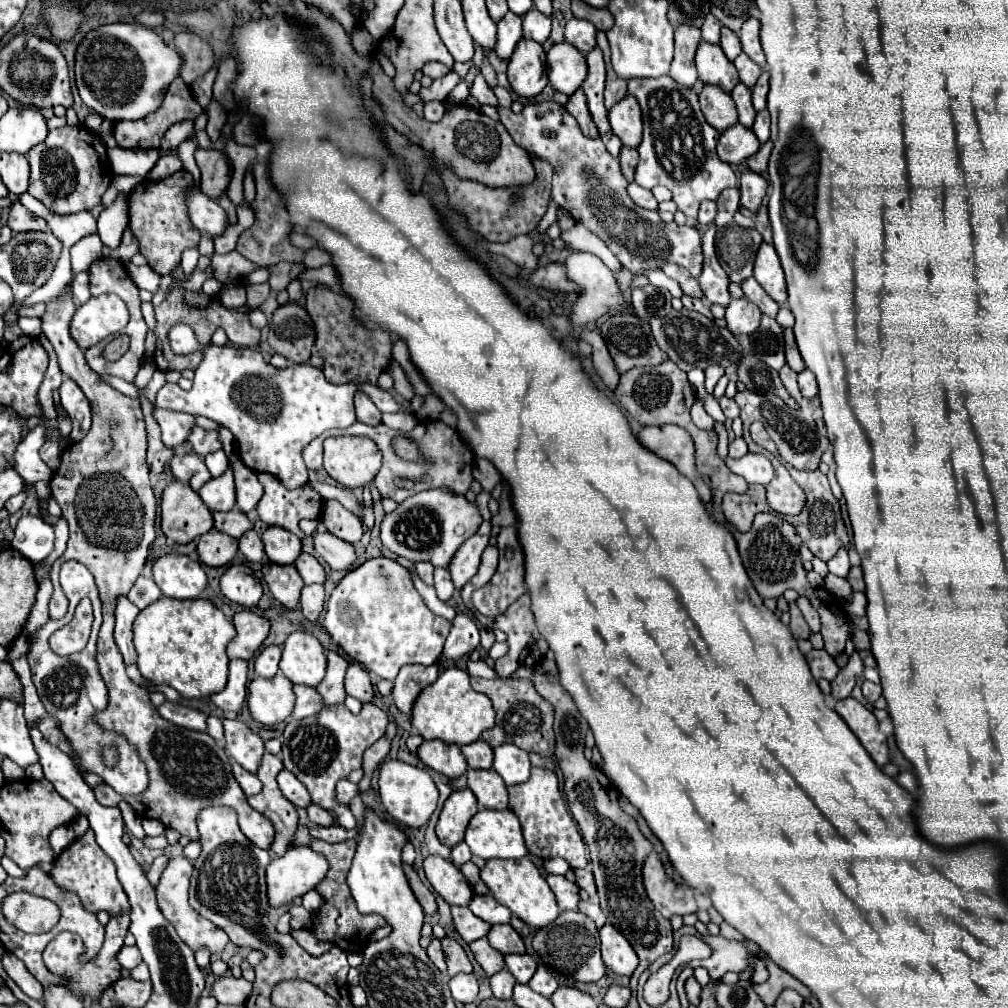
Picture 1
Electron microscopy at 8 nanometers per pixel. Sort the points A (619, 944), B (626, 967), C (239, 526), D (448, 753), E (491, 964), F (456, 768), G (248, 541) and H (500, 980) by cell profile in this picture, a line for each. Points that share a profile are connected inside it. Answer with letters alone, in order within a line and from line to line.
A B
C
D F
E
G
H

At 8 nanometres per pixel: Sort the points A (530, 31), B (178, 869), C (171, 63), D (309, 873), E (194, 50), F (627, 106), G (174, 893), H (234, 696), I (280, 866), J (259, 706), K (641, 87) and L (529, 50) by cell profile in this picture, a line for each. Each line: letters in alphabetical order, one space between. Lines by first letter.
A
B G
C
D I
E
F
H
J
K
L

